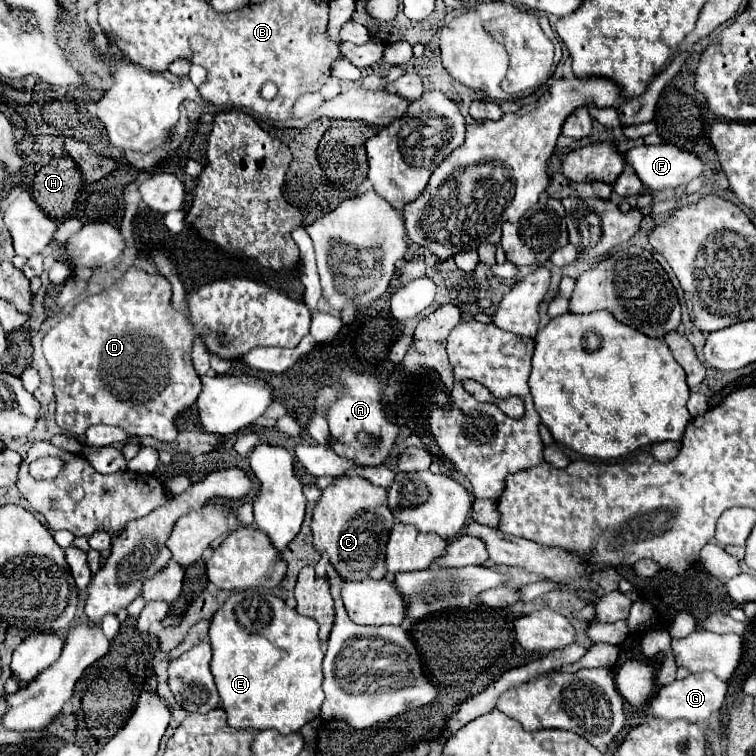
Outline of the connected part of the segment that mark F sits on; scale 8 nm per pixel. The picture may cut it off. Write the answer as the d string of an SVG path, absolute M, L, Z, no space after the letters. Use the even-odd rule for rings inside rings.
M641 145L641 147L633 147L633 149L623 153L623 159L625 159L625 163L629 167L633 167L633 171L637 173L641 183L651 193L657 193L657 191L663 191L663 189L685 187L689 181L699 177L701 171L703 171L703 163L695 155L691 155L687 151L681 151L681 149L673 147L673 145Z

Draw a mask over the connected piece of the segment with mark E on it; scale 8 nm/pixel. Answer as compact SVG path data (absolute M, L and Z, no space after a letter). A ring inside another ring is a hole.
M241 591L231 595L221 609L215 611L209 627L213 661L211 673L215 677L221 705L227 711L227 721L235 729L277 729L283 735L299 731L305 723L313 721L319 715L319 707L325 699L323 692L323 663L324 652L321 641L317 637L319 625L317 621L299 615L295 609L287 607L287 603L275 595L263 595L259 591ZM239 619L253 619L255 627L243 627Z

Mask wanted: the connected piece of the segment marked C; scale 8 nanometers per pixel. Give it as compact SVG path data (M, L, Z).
M353 475L335 477L333 483L323 489L321 499L313 509L313 545L329 555L331 565L347 579L383 579L385 569L385 545L395 519L387 507L387 489L373 485L369 479Z

